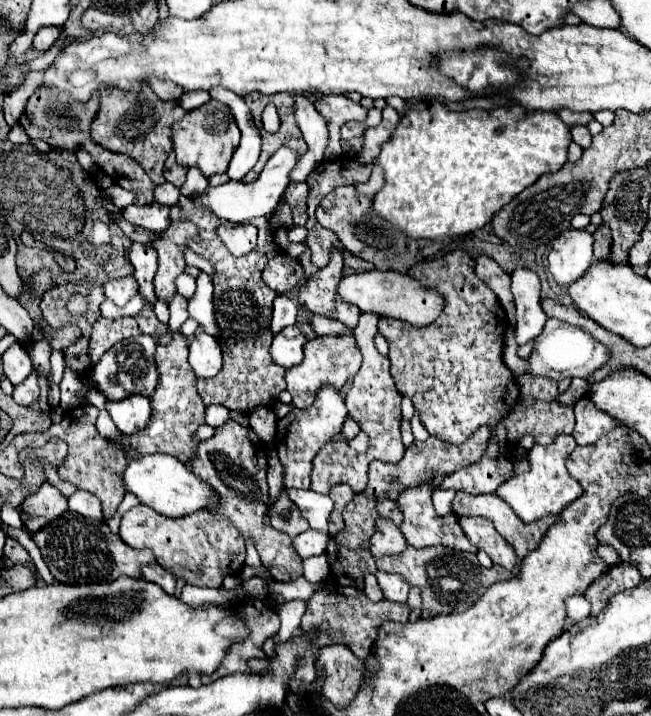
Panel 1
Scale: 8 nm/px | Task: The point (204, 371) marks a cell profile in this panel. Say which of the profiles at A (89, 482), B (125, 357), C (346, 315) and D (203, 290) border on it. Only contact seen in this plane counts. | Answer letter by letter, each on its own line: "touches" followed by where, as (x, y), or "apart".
A: apart
B: apart
C: apart
D: touches (210, 334)

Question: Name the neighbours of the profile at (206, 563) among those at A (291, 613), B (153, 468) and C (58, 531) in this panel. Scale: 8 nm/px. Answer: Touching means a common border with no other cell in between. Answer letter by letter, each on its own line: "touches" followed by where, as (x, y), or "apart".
A: apart
B: touches (168, 515)
C: touches (137, 548)

